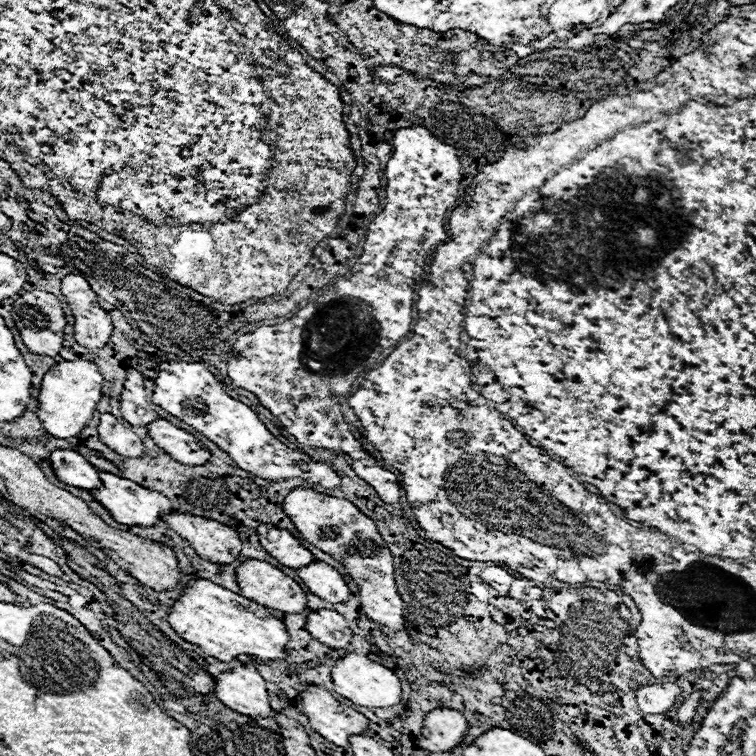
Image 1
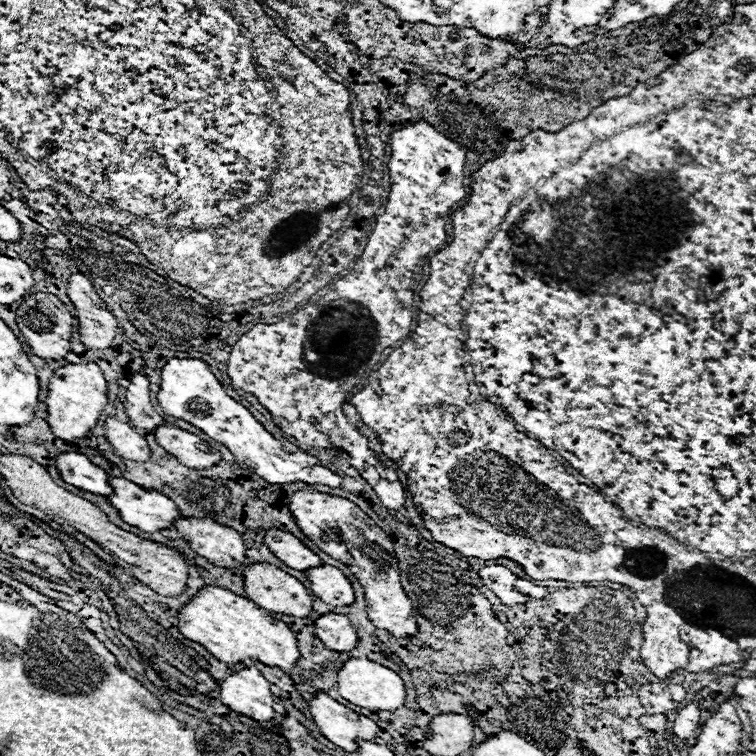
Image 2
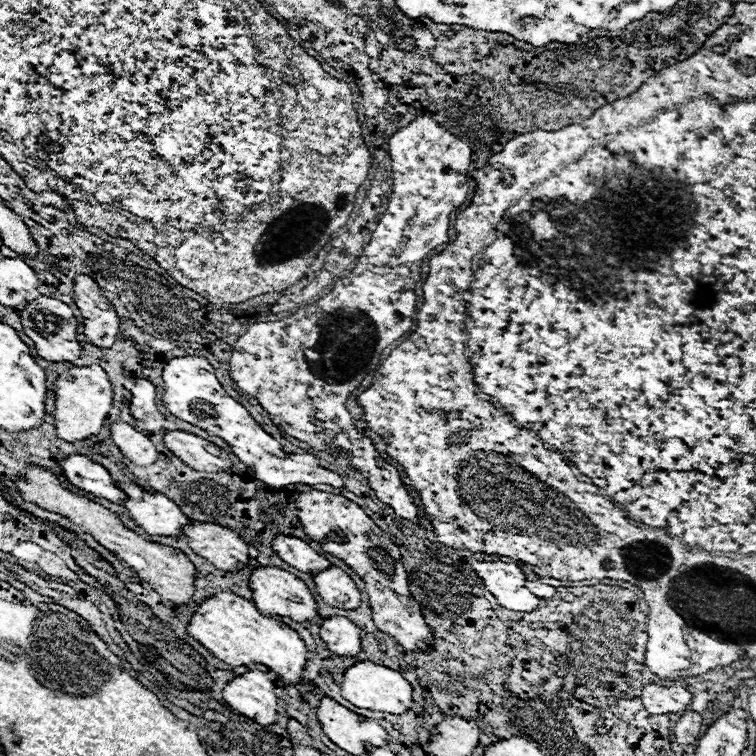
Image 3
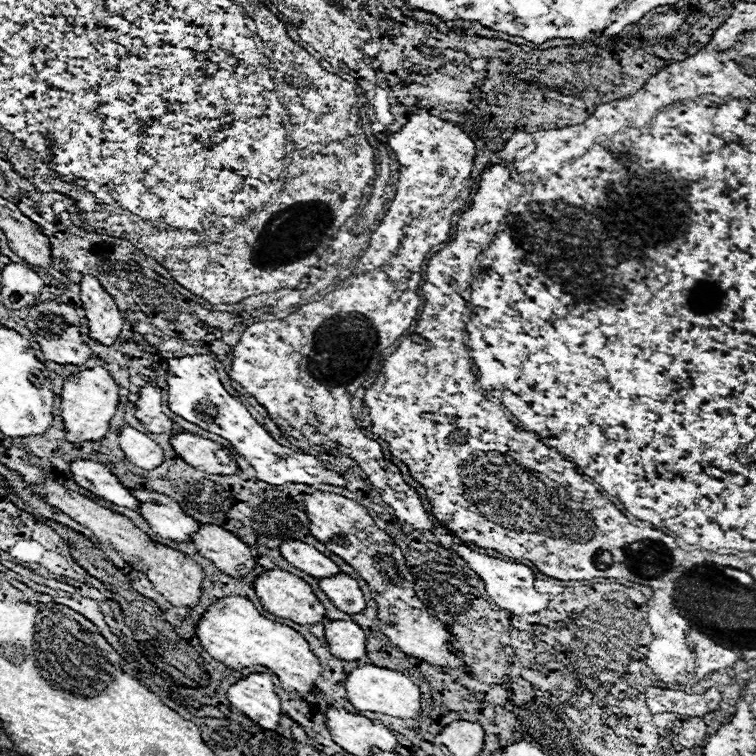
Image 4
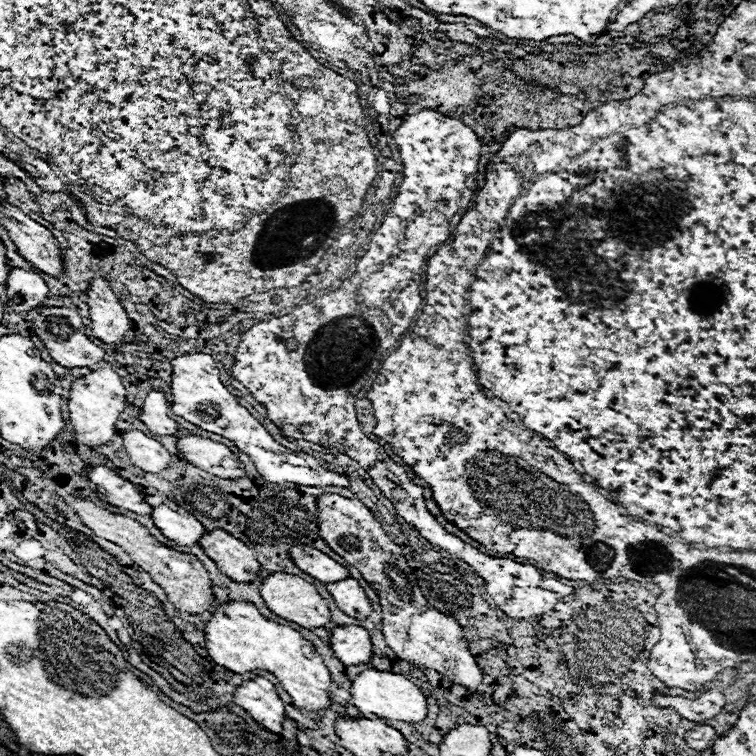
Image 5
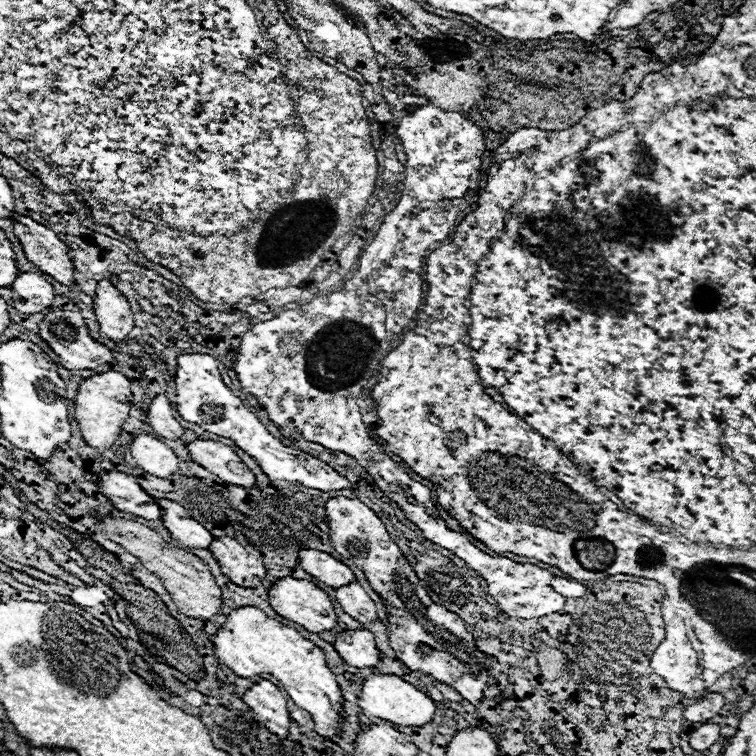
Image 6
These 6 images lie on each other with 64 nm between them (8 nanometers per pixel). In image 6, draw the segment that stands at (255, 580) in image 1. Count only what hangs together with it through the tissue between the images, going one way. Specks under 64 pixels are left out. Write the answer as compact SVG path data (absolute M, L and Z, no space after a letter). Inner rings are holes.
M280 578L278 582L274 582L274 586L268 592L268 600L272 604L272 608L286 620L292 620L300 626L304 626L308 632L328 632L336 628L336 612L332 606L330 596L318 588L316 584L308 582L308 580L298 580L298 578Z

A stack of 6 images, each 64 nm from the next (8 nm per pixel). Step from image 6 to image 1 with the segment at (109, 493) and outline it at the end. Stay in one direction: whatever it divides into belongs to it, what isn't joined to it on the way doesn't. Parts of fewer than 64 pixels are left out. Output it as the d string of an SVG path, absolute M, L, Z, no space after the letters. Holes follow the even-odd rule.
M54 450L50 454L52 468L64 484L82 488L82 490L92 490L92 488L102 488L100 480L100 470L92 466L82 454L74 450Z

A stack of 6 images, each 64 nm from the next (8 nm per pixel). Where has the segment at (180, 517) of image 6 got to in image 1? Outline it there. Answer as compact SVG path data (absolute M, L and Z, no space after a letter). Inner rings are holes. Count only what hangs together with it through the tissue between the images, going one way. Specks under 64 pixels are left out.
M100 472L100 478L102 478L102 484L104 488L100 490L92 490L94 498L110 510L110 514L114 516L116 522L120 524L128 524L128 526L144 526L144 528L152 528L160 522L160 516L162 514L168 514L168 512L174 512L172 508L172 502L162 496L160 492L154 492L154 490L148 490L128 478L120 478L120 476L114 476L110 472Z

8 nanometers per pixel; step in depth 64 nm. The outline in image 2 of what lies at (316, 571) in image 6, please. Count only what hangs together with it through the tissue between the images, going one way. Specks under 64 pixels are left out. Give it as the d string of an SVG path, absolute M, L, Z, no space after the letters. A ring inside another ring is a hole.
M268 530L266 536L264 536L264 542L268 544L272 554L280 556L280 560L286 562L286 566L290 566L294 570L302 570L304 572L306 568L318 568L318 566L324 564L308 546L304 546L290 532Z

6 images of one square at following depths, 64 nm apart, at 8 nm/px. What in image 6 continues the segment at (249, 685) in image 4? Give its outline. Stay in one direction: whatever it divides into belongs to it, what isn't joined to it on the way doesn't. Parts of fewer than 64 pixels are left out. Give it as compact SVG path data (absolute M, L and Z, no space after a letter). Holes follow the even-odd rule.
M262 680L262 682L254 684L242 696L242 700L256 714L256 720L260 724L264 724L270 732L274 732L282 740L288 736L288 728L290 728L288 704L278 686L274 686L268 680Z

